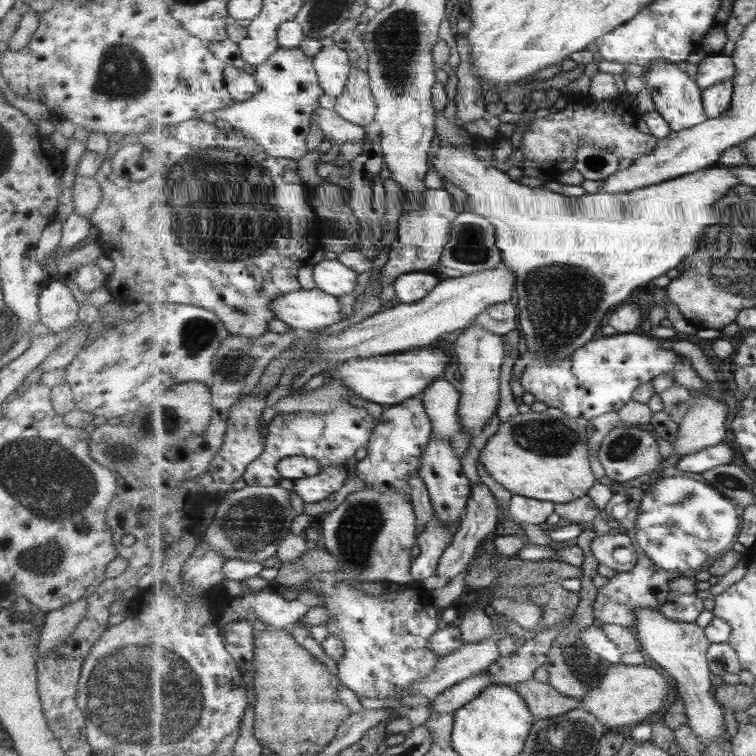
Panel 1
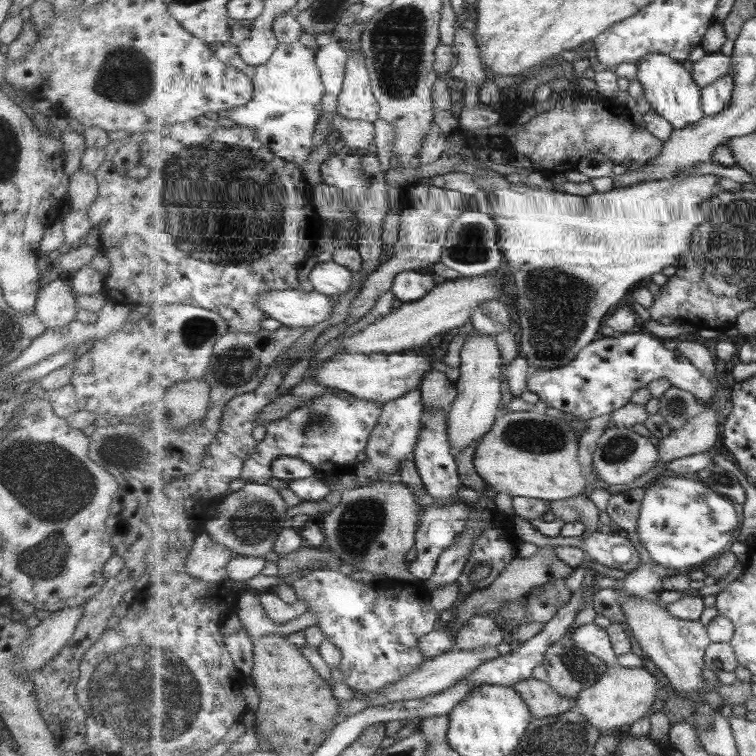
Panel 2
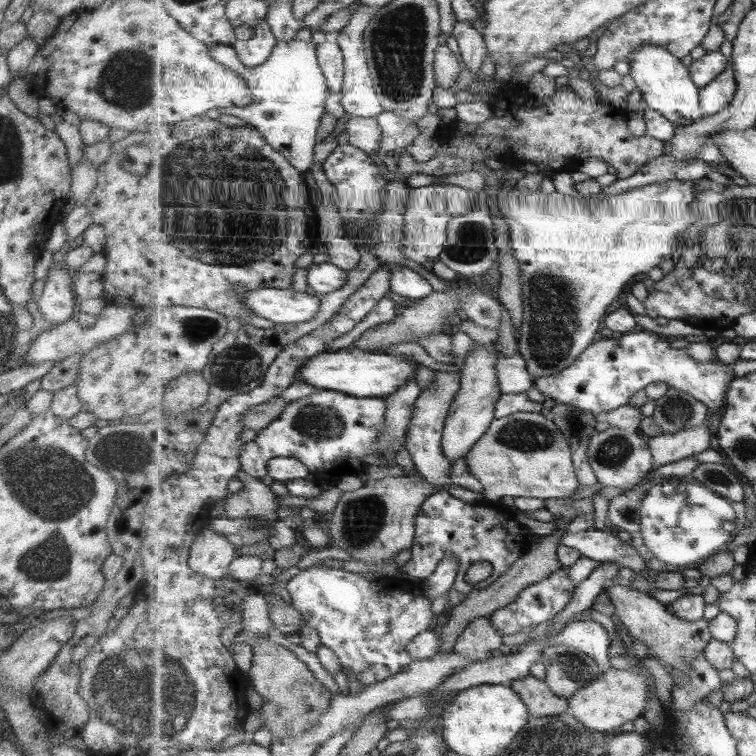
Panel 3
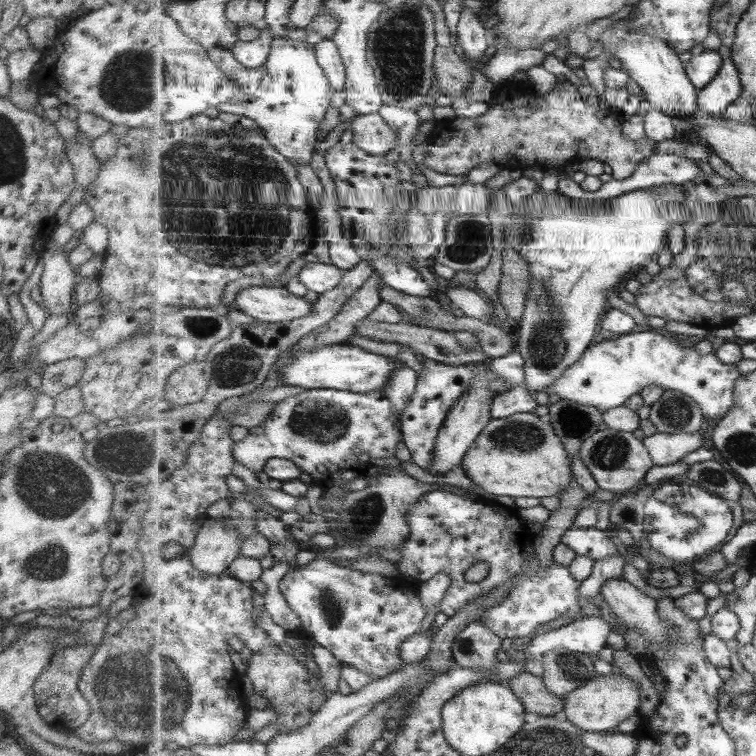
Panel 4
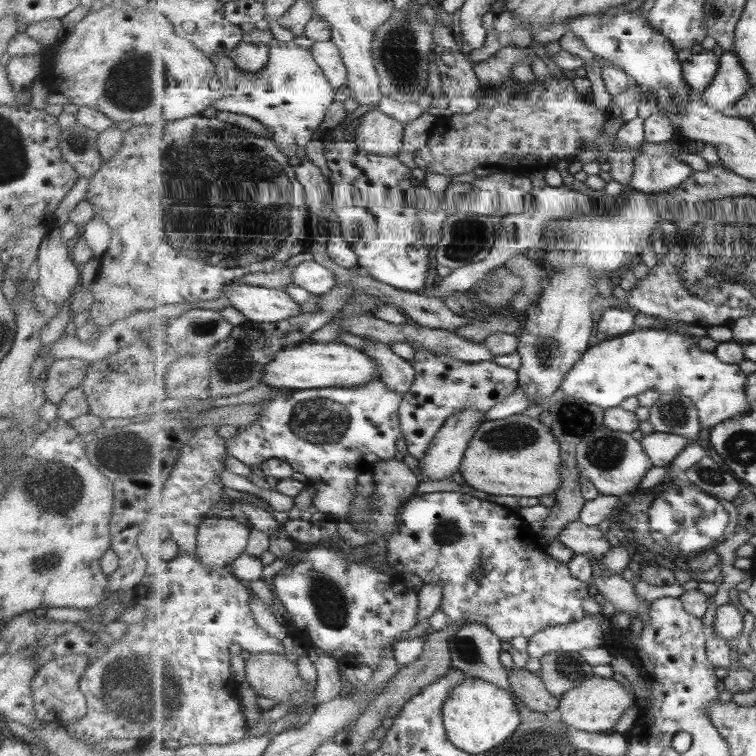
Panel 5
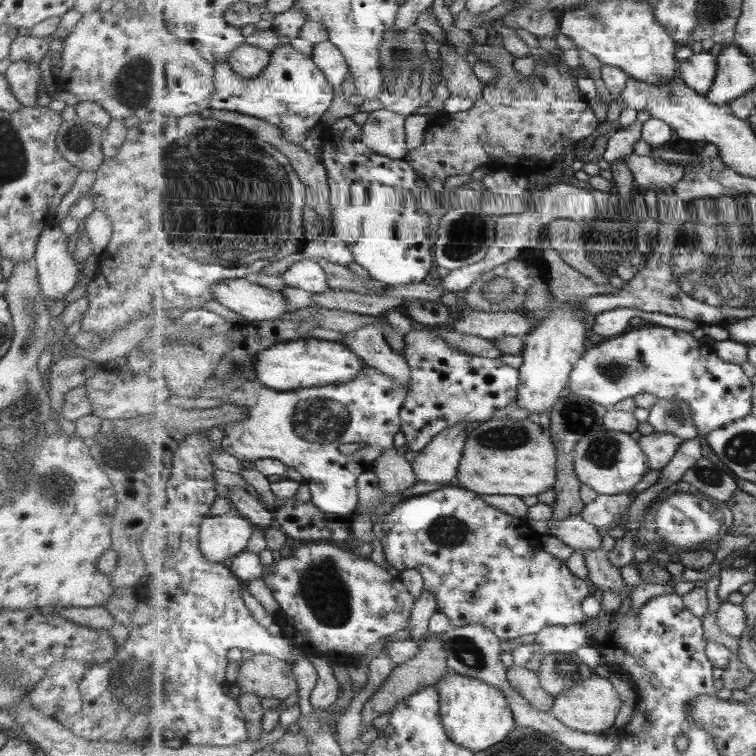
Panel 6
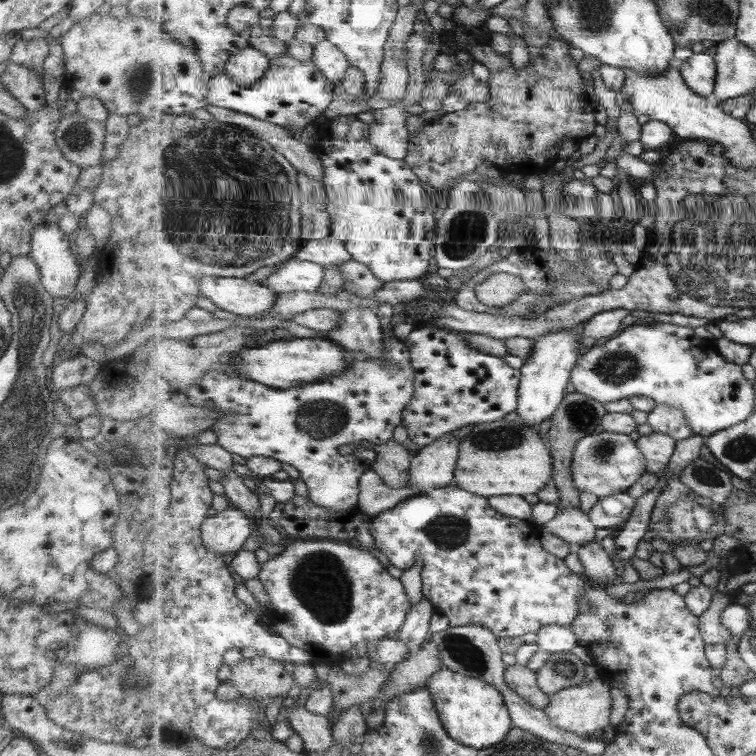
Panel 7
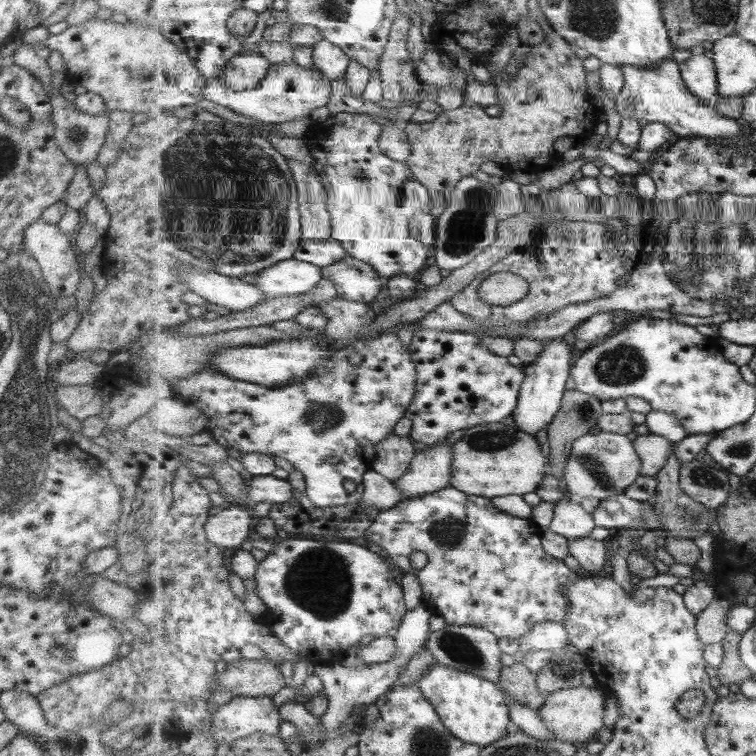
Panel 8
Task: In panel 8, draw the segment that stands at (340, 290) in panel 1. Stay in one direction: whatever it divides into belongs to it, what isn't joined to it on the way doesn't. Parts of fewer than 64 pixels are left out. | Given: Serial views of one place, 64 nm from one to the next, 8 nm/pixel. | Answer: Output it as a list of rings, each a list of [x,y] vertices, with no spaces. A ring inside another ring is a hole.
[[[295,257],[278,261],[259,272],[254,286],[269,299],[283,296],[305,295],[324,280],[323,269],[313,263]]]

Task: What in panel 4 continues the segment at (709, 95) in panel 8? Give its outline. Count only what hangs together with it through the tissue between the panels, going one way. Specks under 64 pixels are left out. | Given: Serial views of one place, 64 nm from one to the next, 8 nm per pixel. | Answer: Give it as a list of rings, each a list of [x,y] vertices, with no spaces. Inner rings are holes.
[[[704,50],[692,56],[685,68],[688,70],[689,79],[693,81],[698,90],[701,90],[713,82],[723,65],[723,56],[718,51]]]

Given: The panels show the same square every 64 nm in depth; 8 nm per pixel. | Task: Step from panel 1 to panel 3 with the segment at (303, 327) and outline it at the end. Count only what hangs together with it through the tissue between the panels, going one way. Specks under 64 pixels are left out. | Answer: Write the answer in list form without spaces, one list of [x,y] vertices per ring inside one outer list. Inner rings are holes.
[[[261,288],[249,292],[245,303],[251,314],[273,321],[275,324],[301,324],[317,318],[321,296],[296,292],[292,289]]]

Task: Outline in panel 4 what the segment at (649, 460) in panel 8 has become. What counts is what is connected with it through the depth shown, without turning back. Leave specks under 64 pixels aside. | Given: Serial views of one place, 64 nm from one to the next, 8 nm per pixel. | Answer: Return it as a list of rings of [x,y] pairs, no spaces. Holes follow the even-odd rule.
[[[657,432],[643,439],[649,454],[655,464],[667,466],[681,461],[689,452],[699,450],[705,446],[705,436],[702,432],[669,434]]]

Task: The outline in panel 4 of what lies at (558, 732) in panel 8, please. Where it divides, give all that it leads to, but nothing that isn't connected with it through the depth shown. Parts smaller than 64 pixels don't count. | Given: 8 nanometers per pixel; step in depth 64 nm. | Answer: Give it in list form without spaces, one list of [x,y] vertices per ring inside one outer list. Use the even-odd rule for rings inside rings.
[[[625,674],[599,675],[587,682],[585,686],[567,694],[564,698],[565,708],[562,716],[574,722],[581,730],[587,732],[616,732],[617,726],[633,714],[639,715],[641,707],[641,690]]]

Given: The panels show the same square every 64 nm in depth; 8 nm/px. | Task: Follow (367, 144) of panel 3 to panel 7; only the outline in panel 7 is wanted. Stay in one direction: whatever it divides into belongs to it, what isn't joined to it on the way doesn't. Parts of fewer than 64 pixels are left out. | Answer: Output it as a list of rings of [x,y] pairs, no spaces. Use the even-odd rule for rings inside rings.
[[[405,104],[402,108],[388,106],[376,109],[373,114],[375,121],[371,123],[372,144],[379,150],[380,154],[405,161],[411,138],[409,130],[407,130]]]

